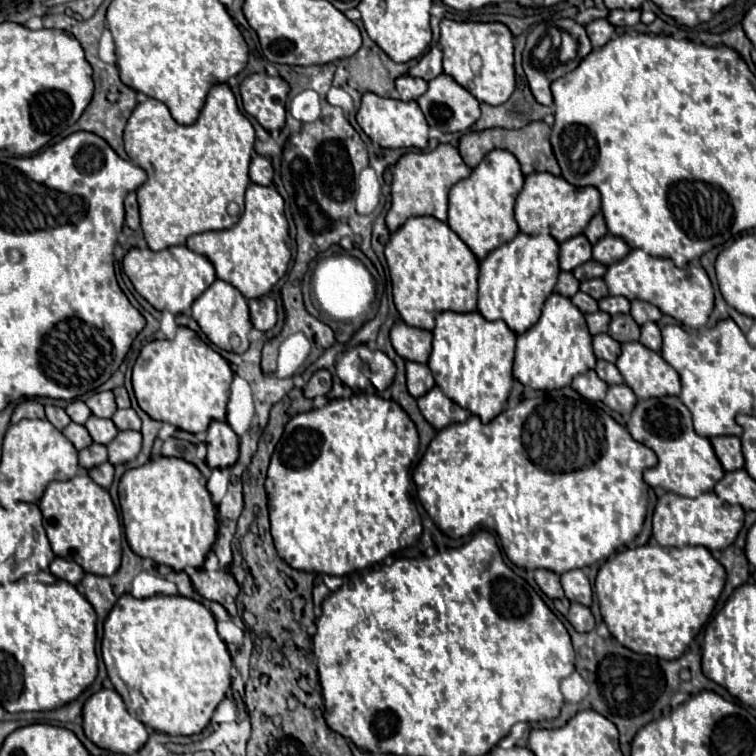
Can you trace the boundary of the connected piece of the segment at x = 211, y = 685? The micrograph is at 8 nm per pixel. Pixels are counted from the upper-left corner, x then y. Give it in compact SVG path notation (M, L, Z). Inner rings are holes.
M125 593L107 615L103 629L103 661L113 687L123 697L131 715L155 731L169 735L193 735L209 725L215 707L231 685L231 653L215 629L213 613L205 605L183 595L153 595L137 599L131 593Z

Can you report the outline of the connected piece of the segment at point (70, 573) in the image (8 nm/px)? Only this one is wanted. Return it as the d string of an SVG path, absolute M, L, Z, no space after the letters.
M55 557L55 559L51 561L49 571L51 571L55 577L59 577L59 579L69 581L71 585L77 585L77 583L81 581L81 577L85 575L85 571L83 571L77 563L67 561L67 559L61 559L61 557Z

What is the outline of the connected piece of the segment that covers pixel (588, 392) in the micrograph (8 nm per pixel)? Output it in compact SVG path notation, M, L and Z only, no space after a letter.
M585 371L585 375L577 375L577 379L573 379L571 387L589 401L603 401L605 391L607 391L607 383L603 379L599 379L599 375L595 371Z

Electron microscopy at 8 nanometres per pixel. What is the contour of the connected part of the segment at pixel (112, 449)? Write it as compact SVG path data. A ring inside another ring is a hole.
M119 431L117 437L107 445L109 461L113 465L125 463L137 457L141 449L141 433L139 431Z

